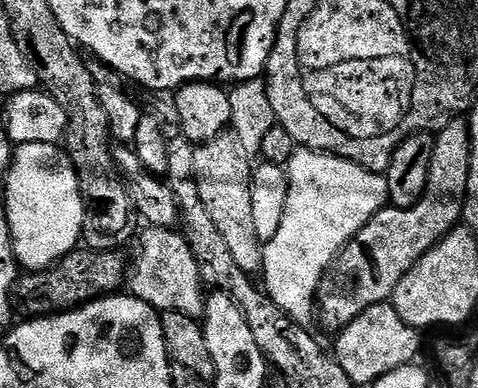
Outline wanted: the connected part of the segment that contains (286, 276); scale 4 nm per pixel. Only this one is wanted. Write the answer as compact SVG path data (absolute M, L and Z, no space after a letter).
M297 147L286 165L289 192L276 236L264 244L262 284L268 297L290 318L311 327L322 278L341 250L388 203L388 182L381 174L340 156Z

